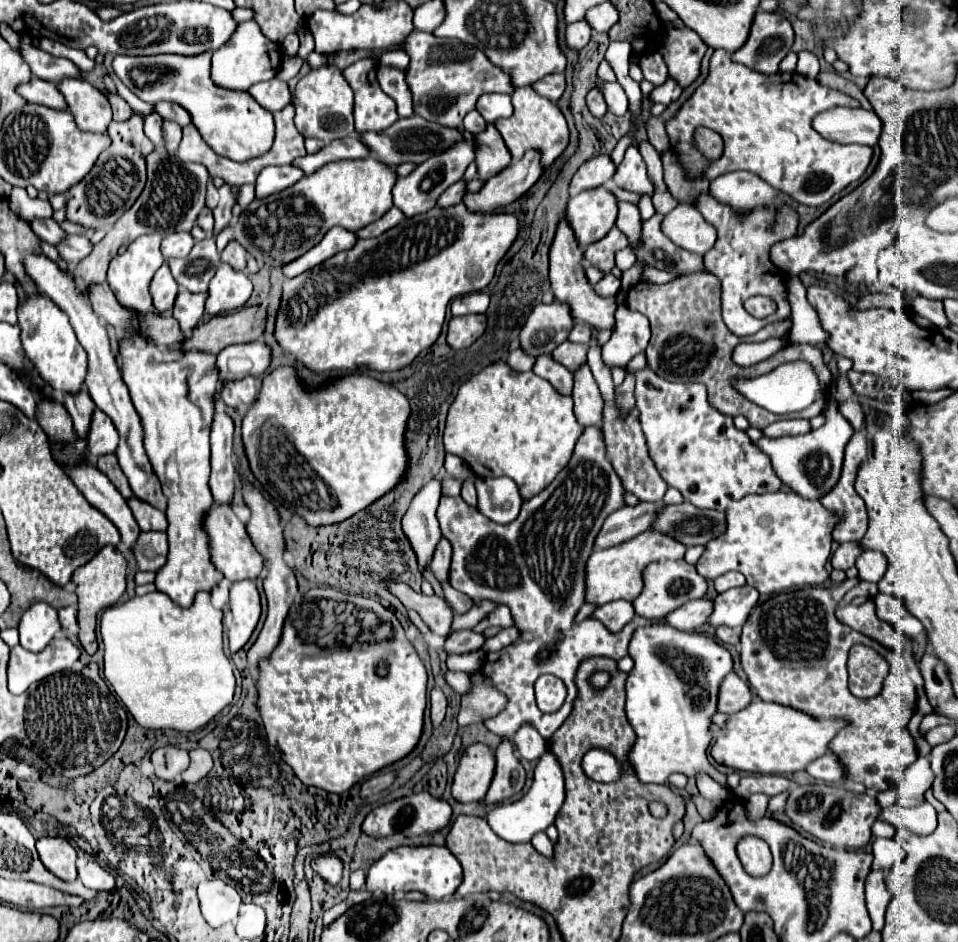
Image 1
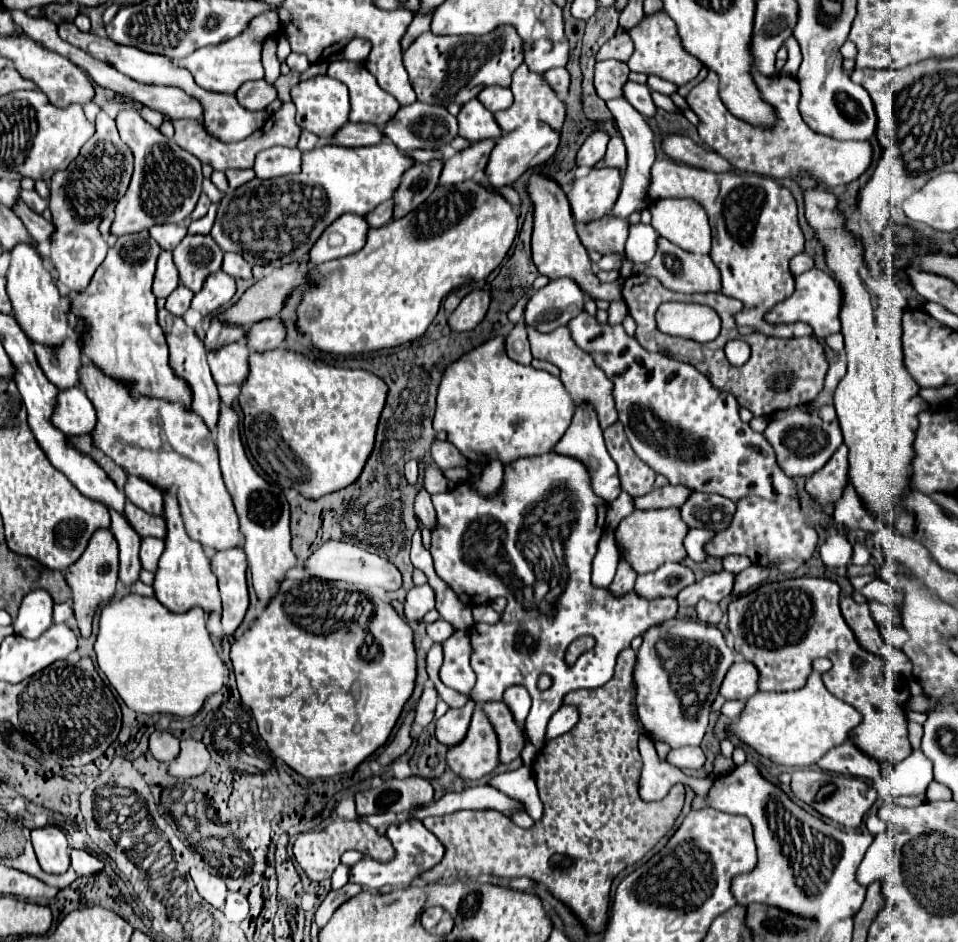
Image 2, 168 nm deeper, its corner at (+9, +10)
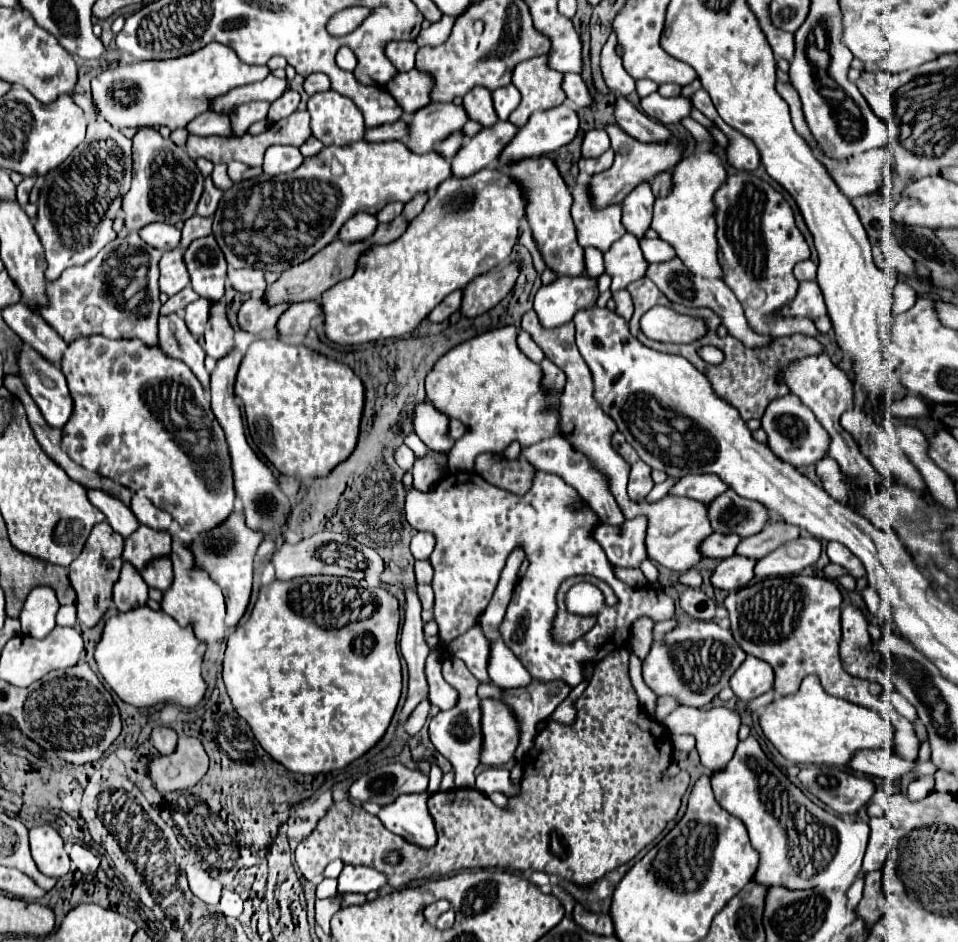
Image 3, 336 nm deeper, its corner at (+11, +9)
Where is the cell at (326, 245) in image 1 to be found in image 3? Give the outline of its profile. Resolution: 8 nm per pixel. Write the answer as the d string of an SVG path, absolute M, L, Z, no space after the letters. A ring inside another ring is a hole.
M359 212L355 214L353 218L349 218L341 232L339 232L339 238L345 240L345 242L361 242L361 240L367 240L375 228L377 228L377 218L373 214L367 214L367 212Z

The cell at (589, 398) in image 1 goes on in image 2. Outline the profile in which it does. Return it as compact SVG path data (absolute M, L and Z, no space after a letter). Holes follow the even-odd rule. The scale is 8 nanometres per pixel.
M581 403L579 407L575 407L575 415L573 421L569 425L569 429L565 431L563 439L553 447L553 451L559 451L563 455L571 455L577 459L583 459L583 463L587 463L587 469L591 471L591 481L593 487L597 491L599 497L607 499L607 503L615 501L619 497L619 477L617 477L617 467L613 463L613 459L607 453L607 447L603 443L603 433L601 433L601 425L597 419L597 413L593 409L591 403Z

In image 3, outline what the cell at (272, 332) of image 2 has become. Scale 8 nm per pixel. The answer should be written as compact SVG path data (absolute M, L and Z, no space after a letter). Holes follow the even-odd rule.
M309 300L309 302L297 302L291 304L285 316L281 316L279 324L279 334L281 336L305 336L309 332L309 324L313 318L321 316L321 302L319 300Z

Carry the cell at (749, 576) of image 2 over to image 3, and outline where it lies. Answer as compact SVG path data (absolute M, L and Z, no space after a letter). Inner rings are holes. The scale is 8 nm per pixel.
M813 536L797 538L783 548L769 552L765 558L757 562L755 576L779 576L779 574L795 574L819 560L821 542Z

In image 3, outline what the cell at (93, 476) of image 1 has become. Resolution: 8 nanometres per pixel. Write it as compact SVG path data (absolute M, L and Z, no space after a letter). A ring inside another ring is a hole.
M123 564L121 576L113 588L113 602L119 612L129 612L133 608L145 606L147 602L147 584L139 576L139 572L133 572L129 564Z

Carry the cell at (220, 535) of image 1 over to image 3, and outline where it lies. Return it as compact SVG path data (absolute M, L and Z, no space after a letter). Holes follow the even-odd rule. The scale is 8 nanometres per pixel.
M81 336L67 344L61 358L61 372L67 378L73 398L71 418L65 428L61 428L61 448L73 462L131 492L143 490L157 508L171 514L173 520L191 534L215 528L229 516L235 504L229 446L211 410L207 392L187 364L167 356L159 344L147 346L141 340ZM197 440L207 440L207 448L197 444Z

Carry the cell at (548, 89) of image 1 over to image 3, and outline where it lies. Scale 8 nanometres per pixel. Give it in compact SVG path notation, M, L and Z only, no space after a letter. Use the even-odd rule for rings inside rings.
M565 74L563 88L565 88L565 94L567 94L565 102L569 102L569 106L573 110L581 110L581 108L593 106L595 100L593 100L587 84L583 82L581 74Z

